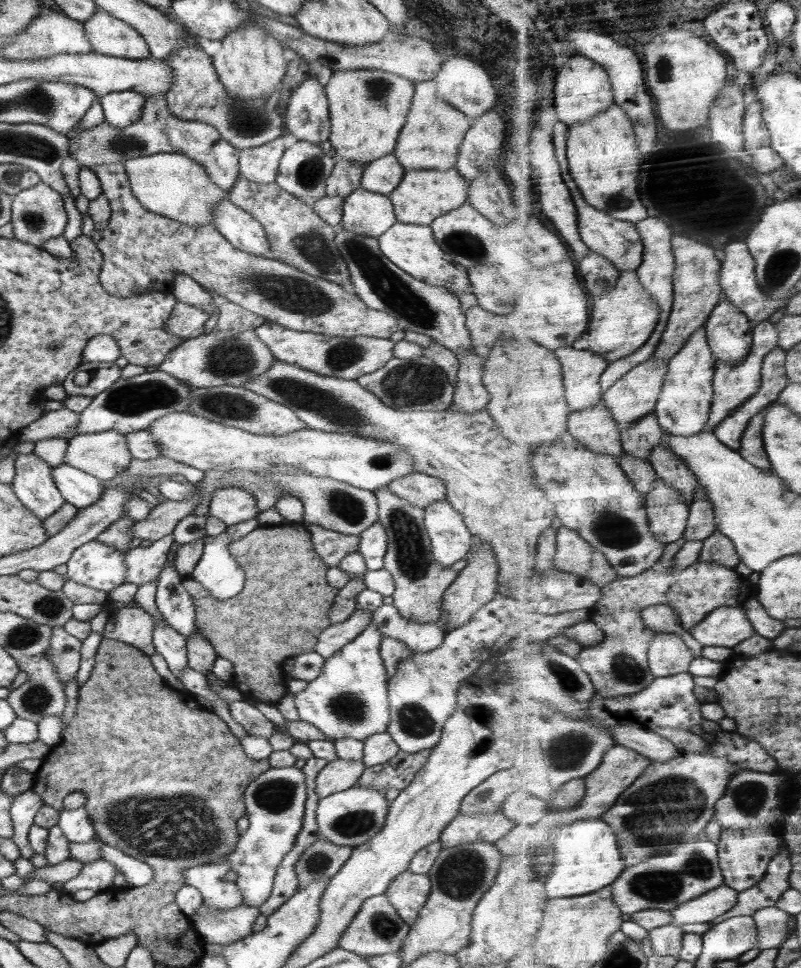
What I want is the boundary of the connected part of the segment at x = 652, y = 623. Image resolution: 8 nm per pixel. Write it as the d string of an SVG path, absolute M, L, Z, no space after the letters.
M656 604L656 606L644 608L642 620L646 622L648 628L658 633L676 633L697 657L702 657L706 644L702 644L690 631L681 626L681 616L669 605Z

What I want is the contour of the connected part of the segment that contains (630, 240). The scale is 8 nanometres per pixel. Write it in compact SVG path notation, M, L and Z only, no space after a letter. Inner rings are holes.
M562 121L555 126L557 156L564 170L564 180L572 189L572 196L575 197L579 208L580 230L584 242L588 244L591 250L607 256L622 272L626 270L637 271L645 259L645 244L637 223L617 219L611 213L600 210L587 201L583 189L580 188L579 184L576 184L573 174L570 174L571 163L568 156L568 134L570 134L570 130L571 125Z

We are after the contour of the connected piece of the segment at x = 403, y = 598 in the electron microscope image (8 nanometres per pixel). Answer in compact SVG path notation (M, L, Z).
M382 488L373 491L377 498L378 522L386 529L388 546L383 569L387 570L395 582L392 593L393 604L400 618L420 624L437 623L440 618L439 604L443 600L448 584L456 578L454 572L434 560L431 540L424 526L425 509L412 506L409 500L395 495L395 492Z

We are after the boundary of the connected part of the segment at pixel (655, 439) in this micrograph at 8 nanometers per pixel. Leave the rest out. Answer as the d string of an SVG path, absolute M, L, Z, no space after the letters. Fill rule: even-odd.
M652 412L623 431L623 447L634 456L650 458L667 433L656 412Z

